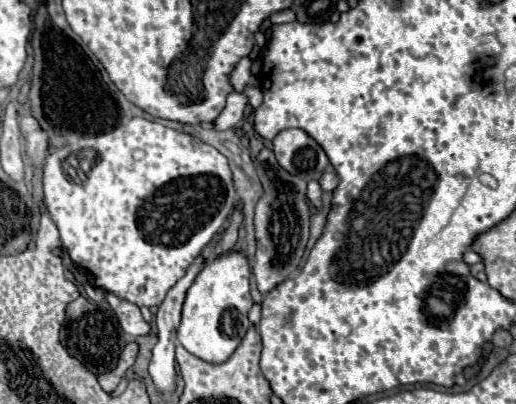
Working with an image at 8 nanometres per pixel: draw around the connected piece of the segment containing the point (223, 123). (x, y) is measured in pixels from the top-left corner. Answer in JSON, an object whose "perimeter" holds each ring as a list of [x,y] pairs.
{"perimeter":[[[230,93],[226,99],[226,107],[220,113],[220,117],[214,121],[214,129],[216,131],[224,131],[234,127],[238,121],[242,121],[244,117],[244,109],[248,105],[248,97],[244,93]]]}

